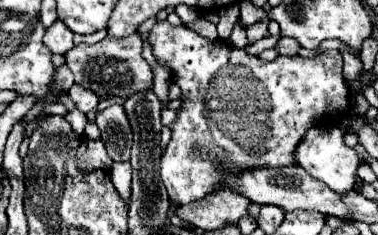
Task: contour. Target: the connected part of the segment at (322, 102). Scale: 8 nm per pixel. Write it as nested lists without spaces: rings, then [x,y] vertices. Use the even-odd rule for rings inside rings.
[[[168,21],[156,23],[148,41],[158,63],[166,63],[172,69],[172,81],[182,87],[180,115],[170,125],[172,139],[160,161],[160,175],[174,205],[188,205],[214,191],[232,189],[228,179],[248,169],[294,165],[296,149],[308,129],[340,125],[350,115],[350,89],[342,77],[342,55],[334,49],[312,59],[280,55],[274,61],[262,61],[228,43],[208,41],[188,27],[172,27]],[[214,161],[220,163],[218,169],[214,169]]]

